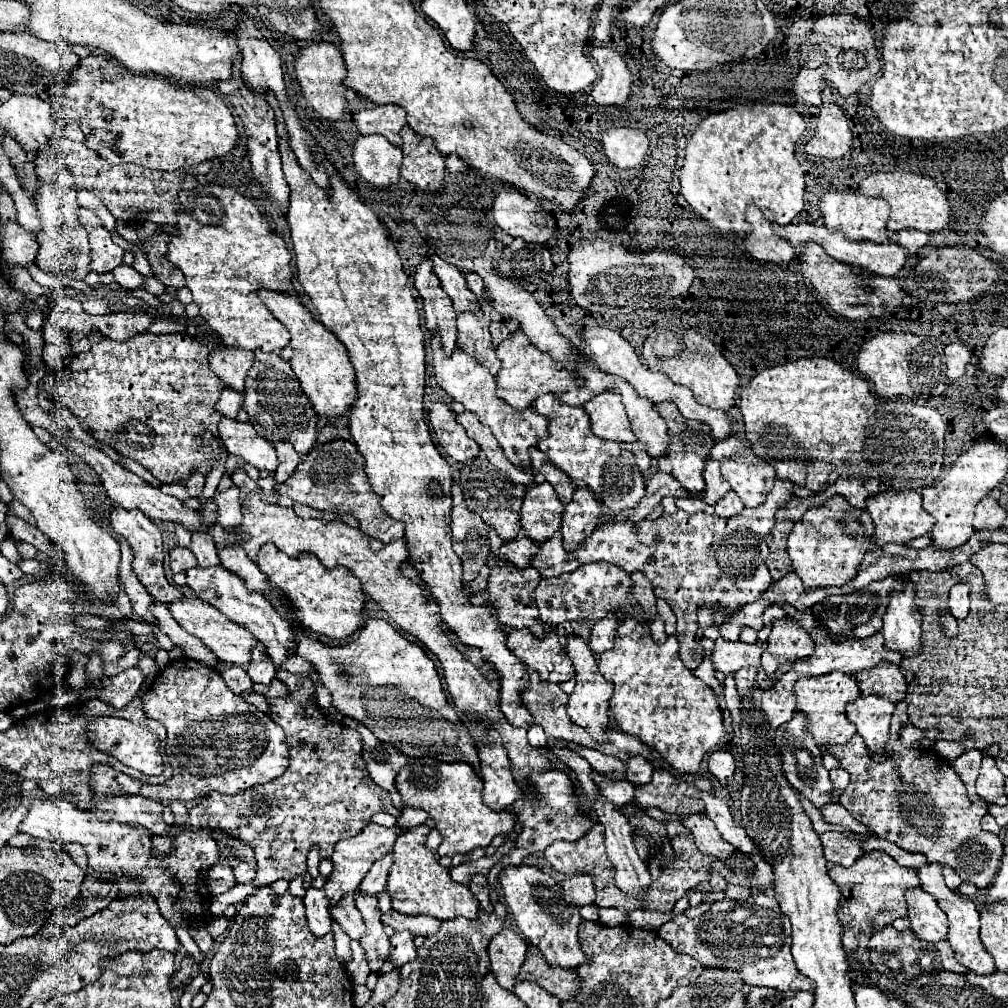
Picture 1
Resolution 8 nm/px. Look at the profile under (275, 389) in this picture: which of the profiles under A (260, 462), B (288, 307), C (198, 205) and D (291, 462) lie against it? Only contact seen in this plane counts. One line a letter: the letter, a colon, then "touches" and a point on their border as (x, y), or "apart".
A: touches (259, 433)
B: touches (302, 389)
C: touches (265, 351)
D: touches (292, 445)

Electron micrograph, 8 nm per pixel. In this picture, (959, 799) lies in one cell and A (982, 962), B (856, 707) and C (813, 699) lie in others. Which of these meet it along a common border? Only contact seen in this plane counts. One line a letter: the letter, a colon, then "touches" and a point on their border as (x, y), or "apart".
A: touches (937, 862)
B: touches (890, 728)
C: touches (842, 744)

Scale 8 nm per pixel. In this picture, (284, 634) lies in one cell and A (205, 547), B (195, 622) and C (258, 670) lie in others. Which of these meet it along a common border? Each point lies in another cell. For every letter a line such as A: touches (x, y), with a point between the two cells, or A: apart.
A: touches (208, 566)
B: touches (227, 617)
C: touches (267, 654)

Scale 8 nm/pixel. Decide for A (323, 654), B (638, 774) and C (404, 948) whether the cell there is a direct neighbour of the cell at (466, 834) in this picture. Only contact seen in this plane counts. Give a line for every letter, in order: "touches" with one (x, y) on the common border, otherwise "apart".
A: touches (445, 761)
B: apart
C: apart

